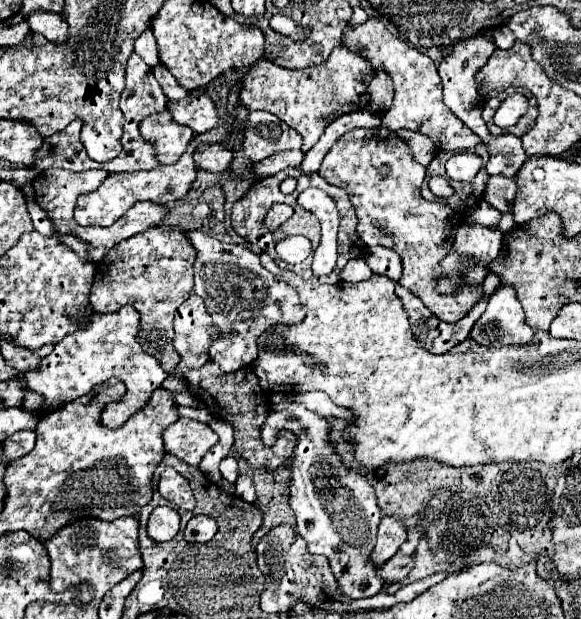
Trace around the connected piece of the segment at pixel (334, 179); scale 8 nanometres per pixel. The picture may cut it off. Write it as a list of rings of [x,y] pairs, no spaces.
[[[383,125],[347,131],[325,155],[319,175],[329,185],[345,189],[357,211],[357,233],[369,247],[381,245],[399,253],[403,261],[401,285],[415,293],[441,321],[455,323],[481,301],[481,285],[465,285],[465,289],[457,289],[453,295],[437,293],[437,265],[453,247],[453,229],[449,233],[449,225],[455,225],[453,209],[447,203],[431,203],[421,197],[425,167],[413,159],[411,149],[395,131]]]

